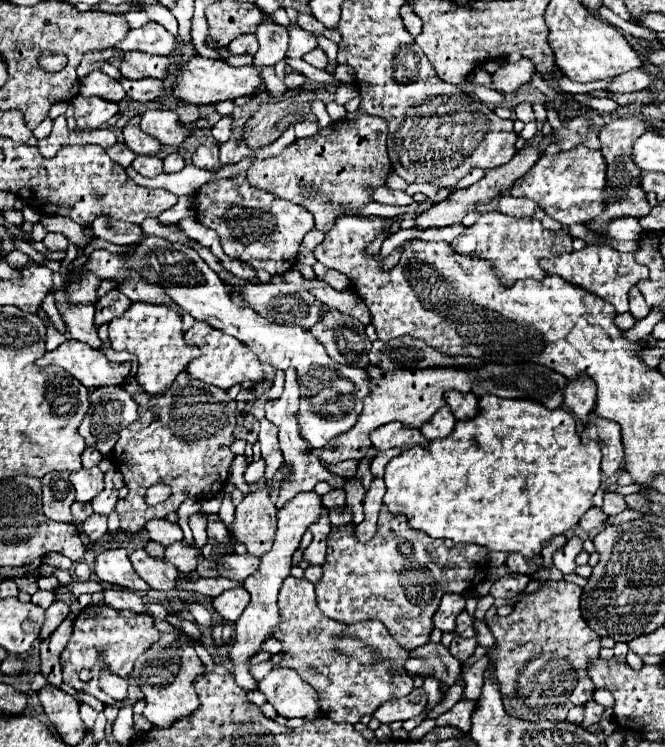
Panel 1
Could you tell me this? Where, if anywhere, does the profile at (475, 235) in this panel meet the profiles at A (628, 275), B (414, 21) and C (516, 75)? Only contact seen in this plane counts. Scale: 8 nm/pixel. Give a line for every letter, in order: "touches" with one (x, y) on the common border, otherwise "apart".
A: touches (551, 257)
B: apart
C: apart

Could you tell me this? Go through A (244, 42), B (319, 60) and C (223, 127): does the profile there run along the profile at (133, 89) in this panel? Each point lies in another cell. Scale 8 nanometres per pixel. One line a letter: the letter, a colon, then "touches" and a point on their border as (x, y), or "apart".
A: apart
B: apart
C: apart

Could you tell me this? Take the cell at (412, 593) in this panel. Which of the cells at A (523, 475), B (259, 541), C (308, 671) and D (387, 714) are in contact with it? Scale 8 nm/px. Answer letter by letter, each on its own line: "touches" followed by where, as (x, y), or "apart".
A: touches (429, 535)
B: apart
C: touches (322, 612)
D: apart

